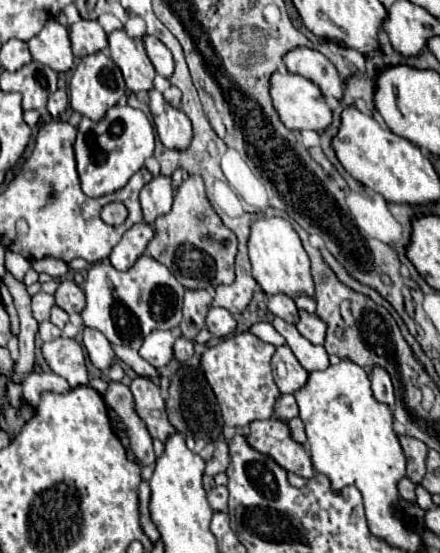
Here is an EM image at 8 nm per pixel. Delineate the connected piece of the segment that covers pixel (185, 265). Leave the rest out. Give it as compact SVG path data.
M199 176L185 178L175 194L171 212L157 218L155 236L147 246L147 254L167 266L177 282L181 282L187 290L213 292L217 286L233 282L237 238L229 228L223 226L221 218L211 208Z

